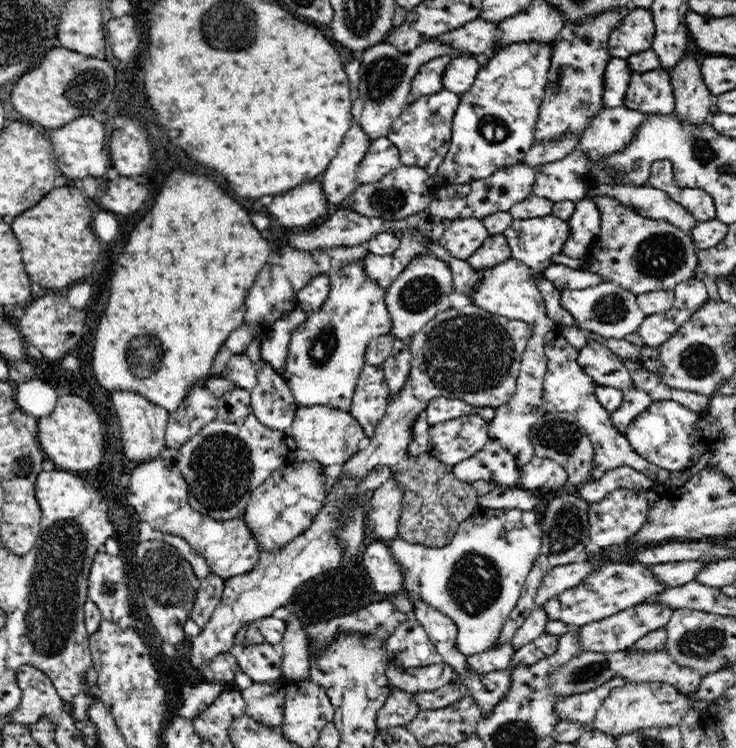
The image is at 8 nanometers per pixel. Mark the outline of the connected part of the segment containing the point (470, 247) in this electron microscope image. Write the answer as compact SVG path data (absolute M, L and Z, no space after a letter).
M458 219L448 223L439 243L453 257L466 261L490 236L486 226L477 219Z

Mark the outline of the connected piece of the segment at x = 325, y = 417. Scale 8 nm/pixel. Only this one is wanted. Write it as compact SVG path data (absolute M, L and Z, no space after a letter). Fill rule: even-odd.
M299 406L293 422L293 439L297 448L306 450L313 460L322 465L344 465L351 456L358 452L358 442L366 434L360 423L349 411L329 406Z

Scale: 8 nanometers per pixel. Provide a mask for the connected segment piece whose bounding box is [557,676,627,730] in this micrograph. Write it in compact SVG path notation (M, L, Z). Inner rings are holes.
M620 677L608 680L606 684L582 694L567 696L557 704L560 721L576 721L584 726L584 730L592 729L598 708L616 687L622 687L627 681Z

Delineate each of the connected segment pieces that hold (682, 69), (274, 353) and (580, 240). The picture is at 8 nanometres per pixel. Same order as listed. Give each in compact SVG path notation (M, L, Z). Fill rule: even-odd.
M686 53L680 62L670 72L671 85L673 88L675 110L674 113L678 120L686 124L704 124L709 121L712 112L710 106L714 102L713 94L708 90L702 78L700 62L695 55Z
M300 308L287 313L273 324L269 336L260 343L261 360L270 362L280 375L286 364L292 332L306 320L307 316L308 314Z
M585 199L576 203L574 214L567 222L570 224L570 236L561 254L582 259L588 252L591 240L600 232L600 211L594 200Z

